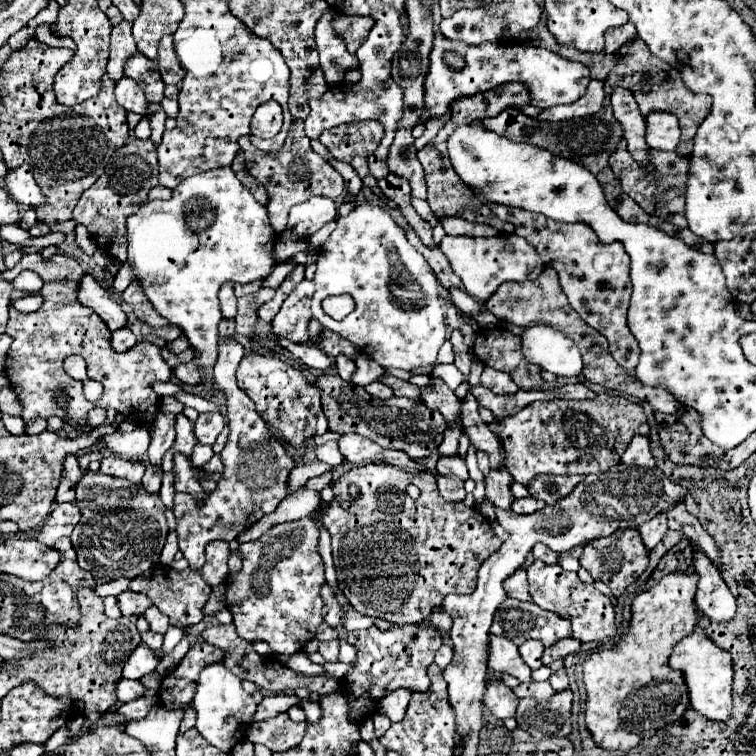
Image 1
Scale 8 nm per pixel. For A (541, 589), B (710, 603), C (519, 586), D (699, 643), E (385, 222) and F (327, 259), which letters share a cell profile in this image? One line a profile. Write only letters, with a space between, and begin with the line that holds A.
A
B
C
D
E F

